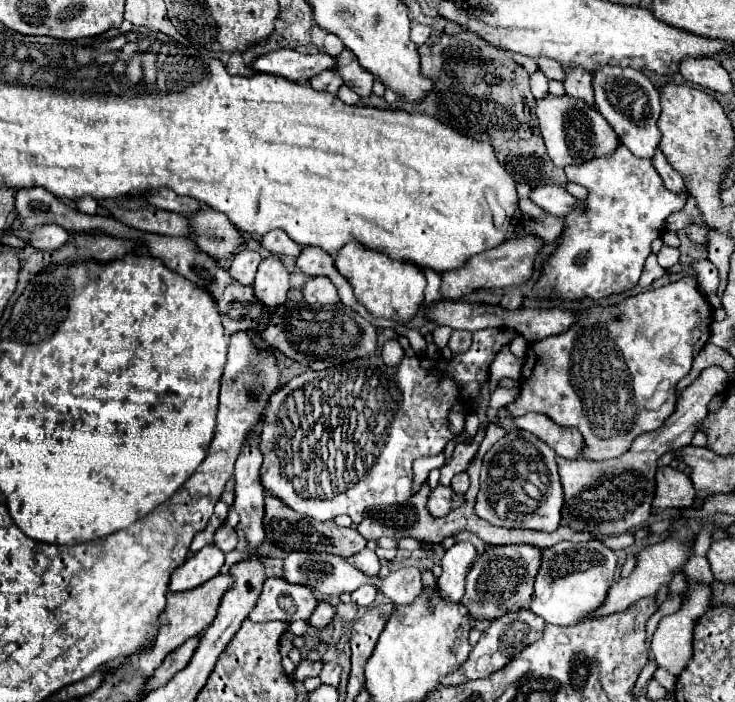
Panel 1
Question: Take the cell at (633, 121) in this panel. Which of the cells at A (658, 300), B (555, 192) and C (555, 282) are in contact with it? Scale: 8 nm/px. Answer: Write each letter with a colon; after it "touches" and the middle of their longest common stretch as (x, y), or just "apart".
A: apart
B: apart
C: touches (633, 153)

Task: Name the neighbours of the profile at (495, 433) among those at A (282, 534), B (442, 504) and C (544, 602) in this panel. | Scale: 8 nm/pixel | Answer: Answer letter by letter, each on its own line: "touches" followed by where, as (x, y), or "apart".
A: touches (361, 534)
B: touches (429, 510)
C: touches (553, 545)

